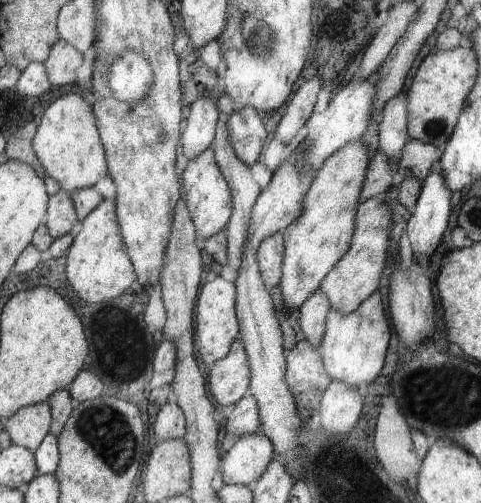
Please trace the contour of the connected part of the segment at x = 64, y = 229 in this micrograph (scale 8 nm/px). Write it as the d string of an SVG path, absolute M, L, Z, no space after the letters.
M59 189L51 201L49 201L49 219L47 219L47 229L53 235L53 239L61 239L73 231L77 225L79 215L77 207L73 203L73 195L67 193L65 189Z

